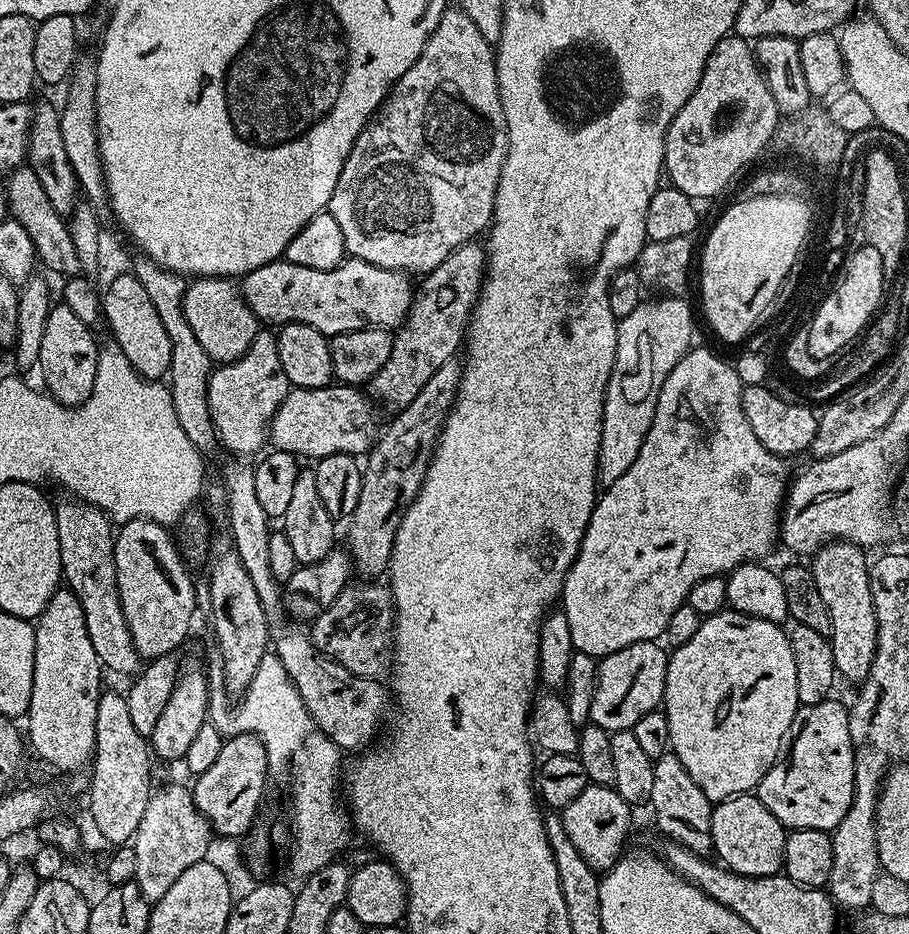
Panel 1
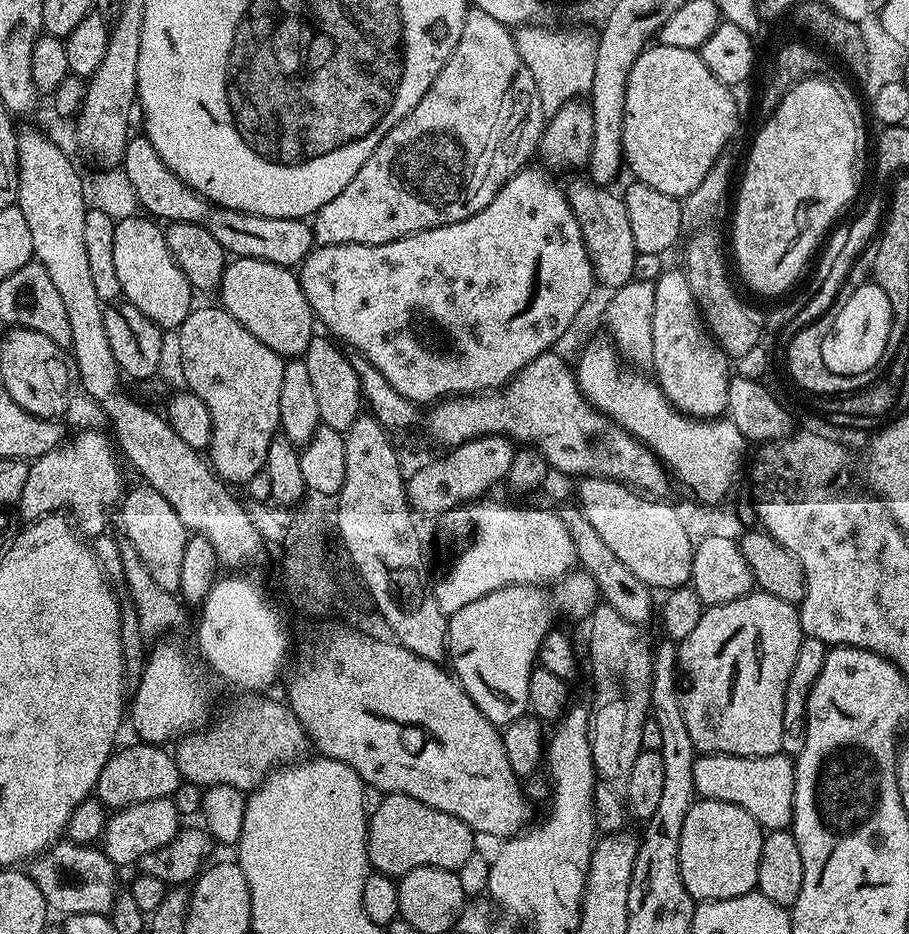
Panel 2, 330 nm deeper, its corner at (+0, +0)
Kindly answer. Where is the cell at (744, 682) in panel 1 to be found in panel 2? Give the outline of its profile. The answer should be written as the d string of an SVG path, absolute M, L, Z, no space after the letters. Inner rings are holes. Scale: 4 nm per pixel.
M753 590L734 602L705 607L698 626L694 626L691 634L678 644L678 668L683 679L684 676L688 679L688 689L683 689L680 697L682 718L686 718L686 730L690 730L690 742L694 742L697 753L721 752L727 756L772 756L780 751L782 746L782 702L786 698L786 682L790 682L790 669L794 667L794 658L798 654L801 639L800 613L797 605L782 602L782 598L774 598L774 594Z

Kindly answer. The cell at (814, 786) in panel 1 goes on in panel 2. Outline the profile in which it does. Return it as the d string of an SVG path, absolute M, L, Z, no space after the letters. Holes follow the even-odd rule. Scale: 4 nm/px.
M778 751L772 756L727 756L721 752L697 755L694 762L694 790L702 800L721 800L734 806L742 806L765 830L784 830L791 825L794 806L794 774L796 766L793 757Z

